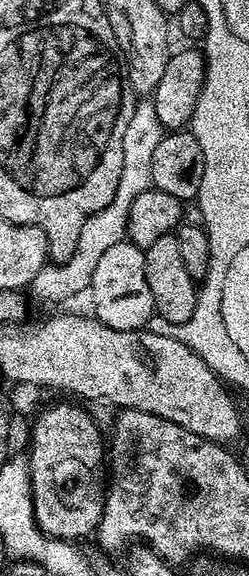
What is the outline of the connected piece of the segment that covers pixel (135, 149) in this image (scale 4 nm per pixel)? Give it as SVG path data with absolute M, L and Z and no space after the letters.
M138 100L134 112L126 118L126 121L119 135L122 169L121 179L117 185L117 195L110 201L109 207L85 219L85 227L81 227L81 235L77 239L77 251L73 251L68 261L49 263L44 269L37 271L29 289L43 301L67 301L70 297L77 296L78 293L86 294L90 290L93 271L97 268L101 255L105 255L105 251L109 251L109 247L113 247L114 243L126 238L128 213L133 205L133 200L153 187L154 148L157 147L165 132L157 117L154 100Z

